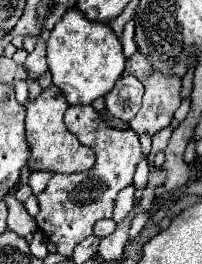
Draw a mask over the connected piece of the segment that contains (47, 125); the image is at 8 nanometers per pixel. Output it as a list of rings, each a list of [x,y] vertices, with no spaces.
[[[55,84],[45,88],[35,100],[27,100],[25,108],[27,108],[25,130],[27,130],[27,142],[31,148],[29,164],[33,170],[53,170],[53,172],[71,174],[71,172],[83,172],[91,168],[91,164],[95,162],[95,154],[91,152],[91,148],[81,146],[77,136],[67,130],[63,122],[63,114],[69,108],[69,104],[63,92],[55,88]]]

